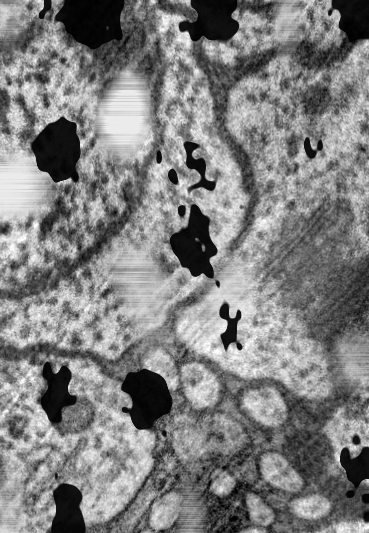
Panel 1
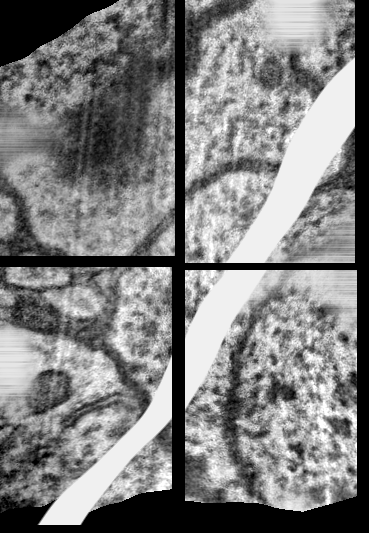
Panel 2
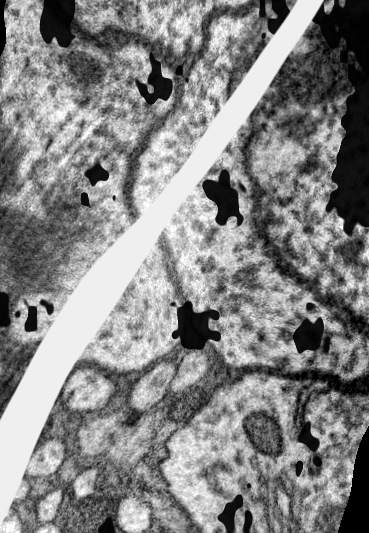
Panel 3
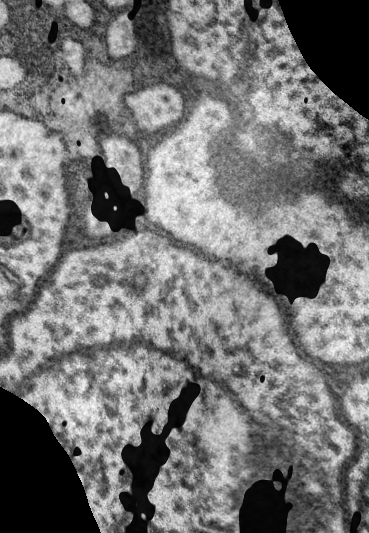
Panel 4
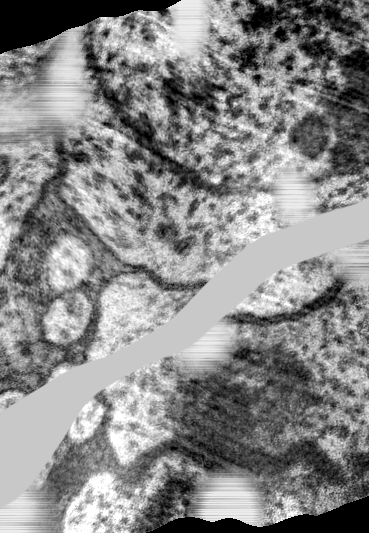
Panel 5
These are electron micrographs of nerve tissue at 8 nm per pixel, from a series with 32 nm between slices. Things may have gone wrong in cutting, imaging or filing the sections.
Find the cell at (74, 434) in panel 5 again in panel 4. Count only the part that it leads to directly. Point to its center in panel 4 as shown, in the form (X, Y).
(157, 106)

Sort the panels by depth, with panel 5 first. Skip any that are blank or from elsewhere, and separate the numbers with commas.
5, 1, 3, 2, 4

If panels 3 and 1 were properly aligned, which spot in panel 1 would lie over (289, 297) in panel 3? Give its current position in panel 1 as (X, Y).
(90, 273)

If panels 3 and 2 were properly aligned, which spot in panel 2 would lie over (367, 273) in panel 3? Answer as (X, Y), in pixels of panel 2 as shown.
(274, 413)

